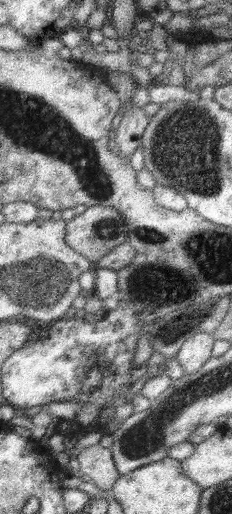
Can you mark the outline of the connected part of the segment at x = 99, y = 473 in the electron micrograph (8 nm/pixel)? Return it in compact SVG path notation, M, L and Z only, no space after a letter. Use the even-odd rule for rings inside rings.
M97 443L79 451L76 456L79 471L88 477L91 483L103 491L108 491L120 475L115 468L110 448L104 448Z

